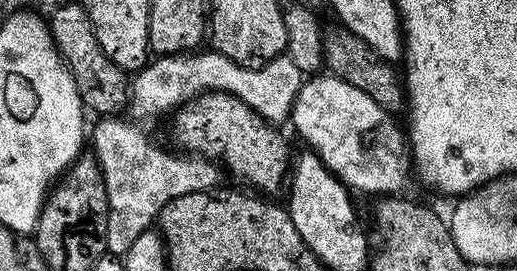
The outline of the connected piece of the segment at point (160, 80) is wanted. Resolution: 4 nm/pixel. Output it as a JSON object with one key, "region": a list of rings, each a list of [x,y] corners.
{"region":[[[214,48],[202,52],[164,54],[148,61],[145,72],[134,73],[127,93],[127,113],[133,121],[123,122],[119,116],[103,116],[98,119],[95,131],[89,134],[90,145],[91,142],[95,145],[93,157],[99,162],[107,193],[107,254],[127,254],[137,236],[152,227],[169,200],[189,192],[212,189],[218,183],[215,181],[219,174],[211,170],[210,163],[195,156],[170,154],[150,138],[146,128],[154,124],[155,118],[167,112],[174,113],[204,92],[222,92],[241,99],[254,114],[261,115],[267,122],[283,124],[279,122],[286,123],[290,119],[295,98],[304,81],[305,75],[289,57],[280,56],[264,66],[245,68]]]}

